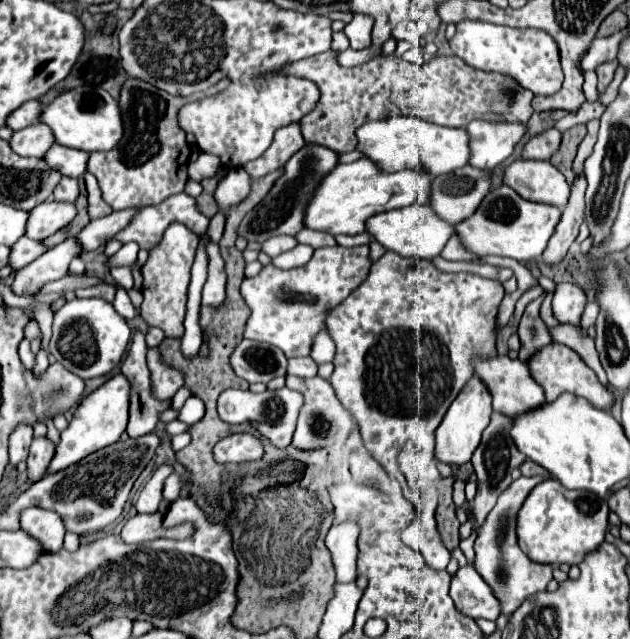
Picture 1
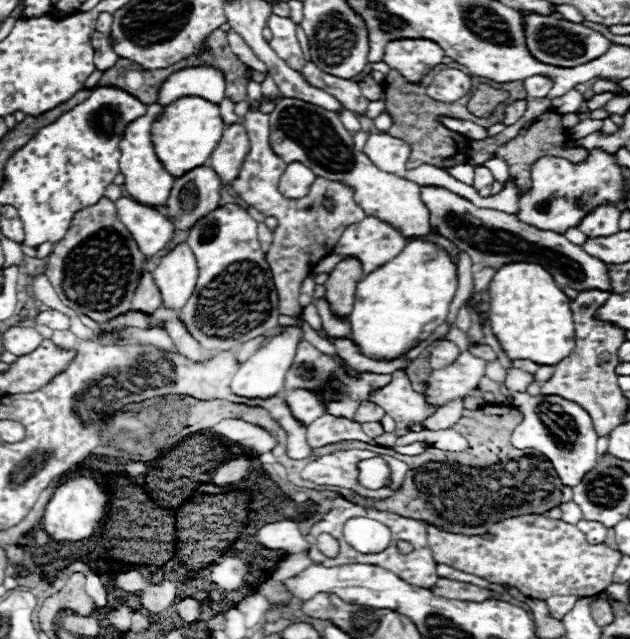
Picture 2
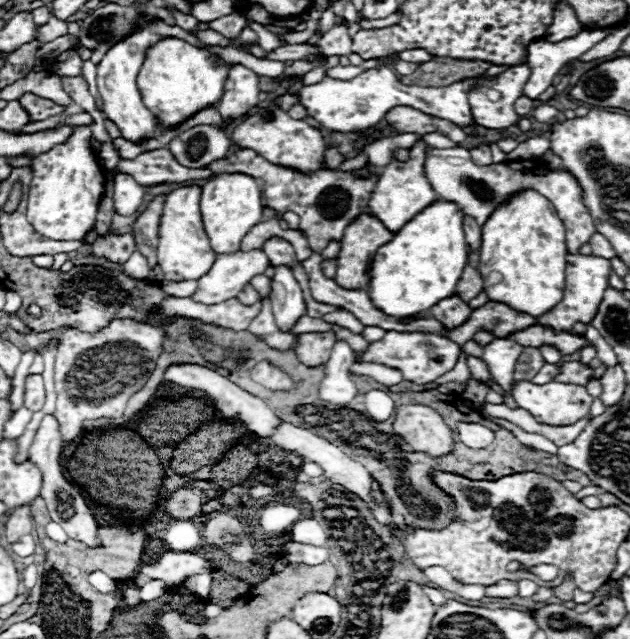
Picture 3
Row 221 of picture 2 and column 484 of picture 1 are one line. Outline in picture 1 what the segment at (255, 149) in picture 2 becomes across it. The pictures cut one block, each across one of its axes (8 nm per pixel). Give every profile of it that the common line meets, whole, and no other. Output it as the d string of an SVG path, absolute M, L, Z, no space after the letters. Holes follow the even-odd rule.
M386 252L372 264L368 278L326 318L326 328L336 344L330 384L338 400L358 422L364 446L400 482L404 496L410 500L422 498L438 478L436 468L430 466L434 458L434 432L458 392L474 374L474 360L496 356L494 320L502 296L504 288L496 280L468 272L448 274L438 270L430 260Z

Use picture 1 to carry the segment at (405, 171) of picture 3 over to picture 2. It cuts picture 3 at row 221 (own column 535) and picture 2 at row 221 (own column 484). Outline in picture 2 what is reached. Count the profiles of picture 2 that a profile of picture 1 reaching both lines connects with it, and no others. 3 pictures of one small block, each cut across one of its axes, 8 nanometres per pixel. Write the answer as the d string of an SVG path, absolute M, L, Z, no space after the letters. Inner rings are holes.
M366 216L362 222L356 222L344 230L334 246L334 252L360 258L364 274L368 274L398 256L404 246L406 238L400 230L374 216Z

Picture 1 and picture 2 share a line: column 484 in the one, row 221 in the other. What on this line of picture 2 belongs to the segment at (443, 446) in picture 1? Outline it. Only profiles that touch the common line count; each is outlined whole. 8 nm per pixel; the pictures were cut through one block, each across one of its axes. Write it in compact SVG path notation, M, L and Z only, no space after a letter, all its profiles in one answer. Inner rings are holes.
M282 98L274 112L270 114L270 144L276 156L280 156L286 164L302 162L312 168L316 176L326 180L336 180L354 190L354 200L368 216L376 216L394 228L404 230L406 238L412 236L428 236L432 234L428 224L428 212L424 202L420 200L420 186L398 178L394 174L378 170L364 152L354 150L350 146L352 134L342 126L340 118L320 106L308 104L296 98Z

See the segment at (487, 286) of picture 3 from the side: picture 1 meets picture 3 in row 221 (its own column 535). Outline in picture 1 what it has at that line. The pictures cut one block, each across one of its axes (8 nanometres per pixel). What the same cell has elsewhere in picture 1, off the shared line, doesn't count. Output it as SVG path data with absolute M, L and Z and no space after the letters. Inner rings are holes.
M556 478L538 484L518 512L518 544L528 558L542 564L580 564L606 538L610 508L594 492L568 490Z

